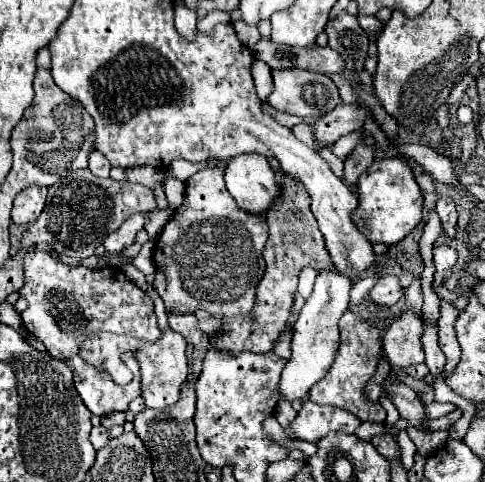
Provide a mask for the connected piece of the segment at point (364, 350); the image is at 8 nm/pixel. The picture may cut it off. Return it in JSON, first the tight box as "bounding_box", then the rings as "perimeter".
{"bounding_box":[310,310,386,422],"perimeter":[[[346,310],[344,316],[340,318],[340,348],[336,354],[336,360],[332,362],[328,374],[324,380],[312,386],[310,390],[310,400],[316,404],[330,404],[342,410],[348,410],[356,414],[360,420],[368,422],[384,422],[386,420],[386,410],[378,404],[368,400],[366,396],[366,382],[374,376],[374,370],[382,358],[382,348],[380,348],[380,326],[362,320],[354,312]]]}

